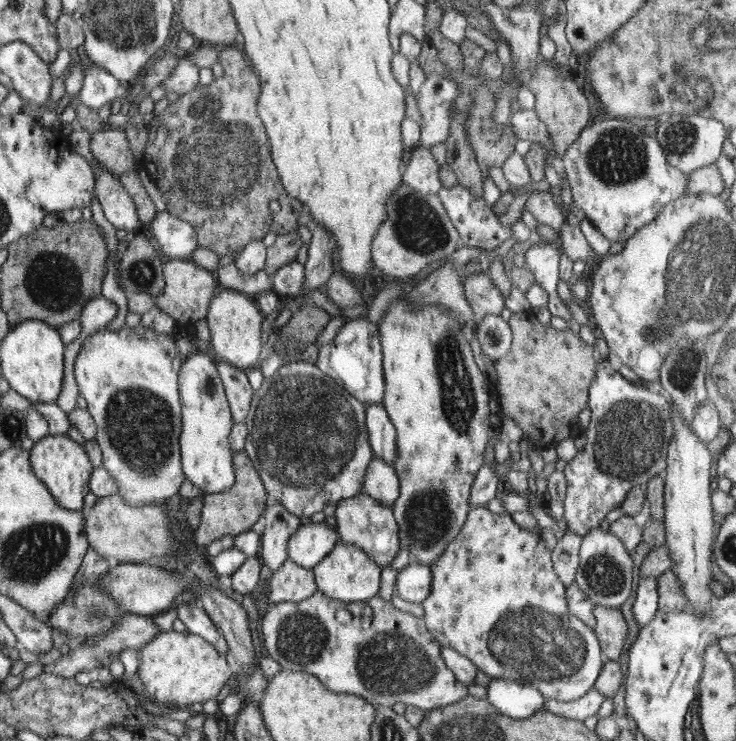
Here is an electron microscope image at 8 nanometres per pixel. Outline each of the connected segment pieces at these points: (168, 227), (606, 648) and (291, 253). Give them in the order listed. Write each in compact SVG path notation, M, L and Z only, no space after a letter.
M158 211L150 222L148 231L152 240L165 259L191 260L194 249L198 248L197 230L178 215L167 211Z
M595 605L597 636L601 638L602 652L610 660L618 661L622 656L622 648L628 634L628 625L624 615L617 609Z
M296 232L278 234L274 244L267 247L267 257L263 270L272 276L281 266L296 260L297 252L303 245L300 239Z

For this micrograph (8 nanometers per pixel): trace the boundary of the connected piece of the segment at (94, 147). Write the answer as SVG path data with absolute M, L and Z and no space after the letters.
M113 129L96 132L91 137L90 149L94 157L116 176L140 167L129 148L126 132Z

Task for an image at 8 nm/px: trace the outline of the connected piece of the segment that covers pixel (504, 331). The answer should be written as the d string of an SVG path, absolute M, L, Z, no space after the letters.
M486 313L478 324L477 337L482 350L493 361L506 357L510 352L510 344L513 344L510 326L500 315Z

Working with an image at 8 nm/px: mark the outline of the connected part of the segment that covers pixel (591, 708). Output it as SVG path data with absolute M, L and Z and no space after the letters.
M596 689L589 690L582 698L571 702L562 702L554 698L546 698L544 709L556 716L584 721L588 717L598 716L598 711L605 701L605 696Z

